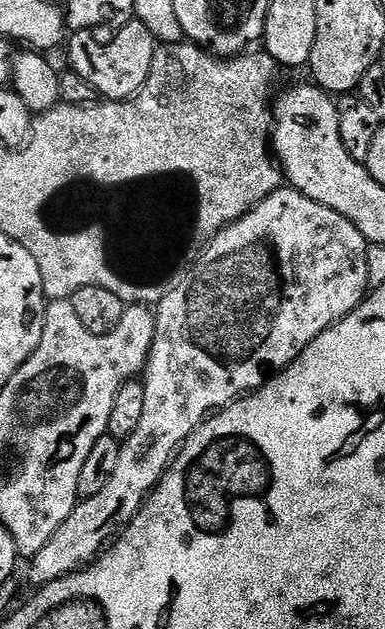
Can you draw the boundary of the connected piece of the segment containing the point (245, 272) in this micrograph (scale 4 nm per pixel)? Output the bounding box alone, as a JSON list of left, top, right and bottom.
[30,188,369,587]

